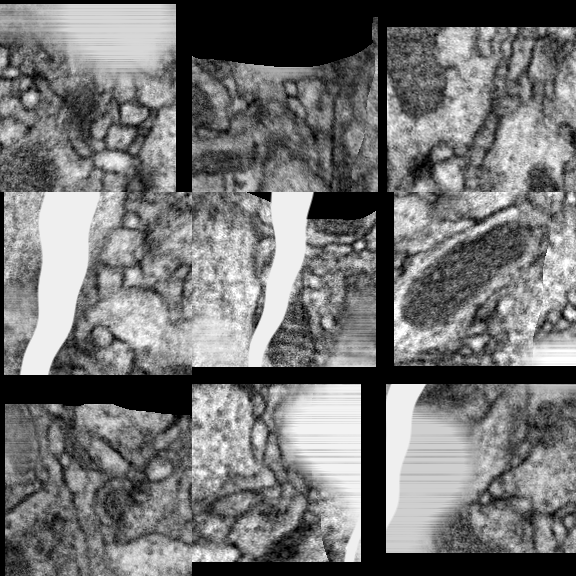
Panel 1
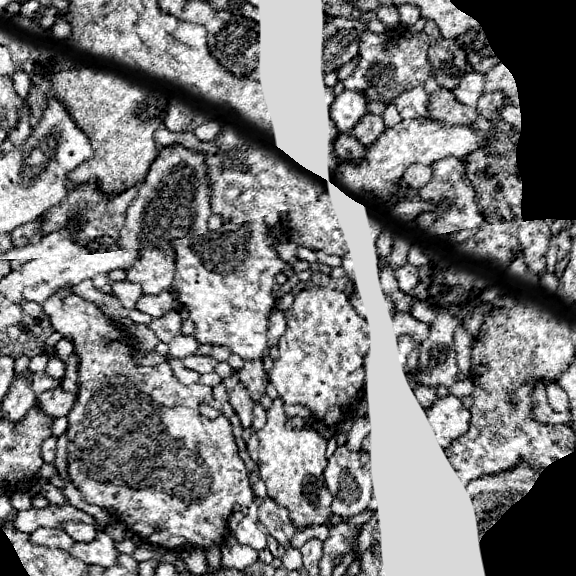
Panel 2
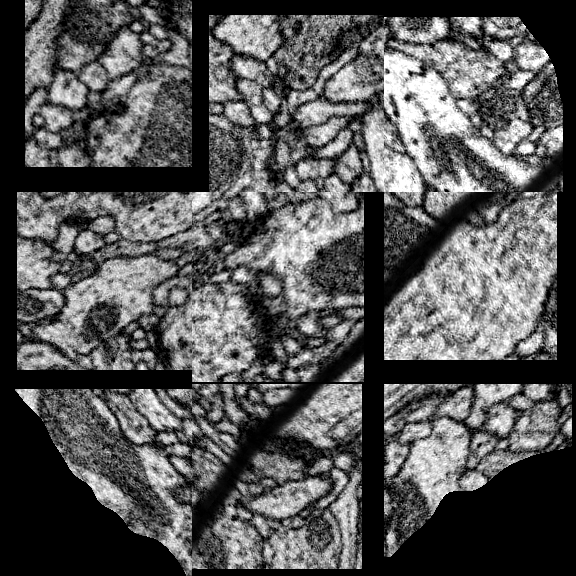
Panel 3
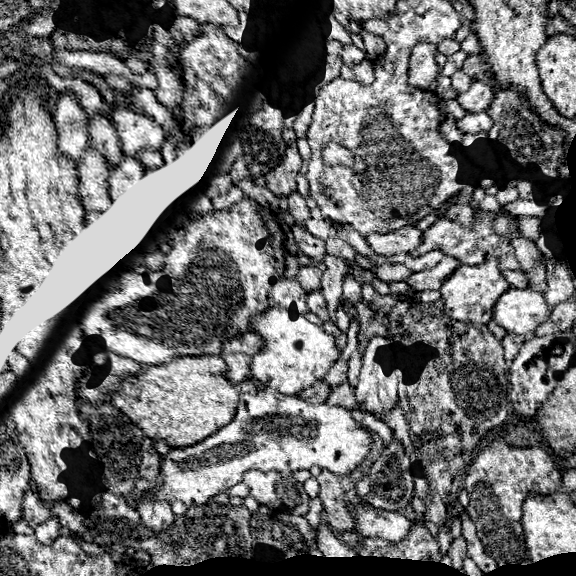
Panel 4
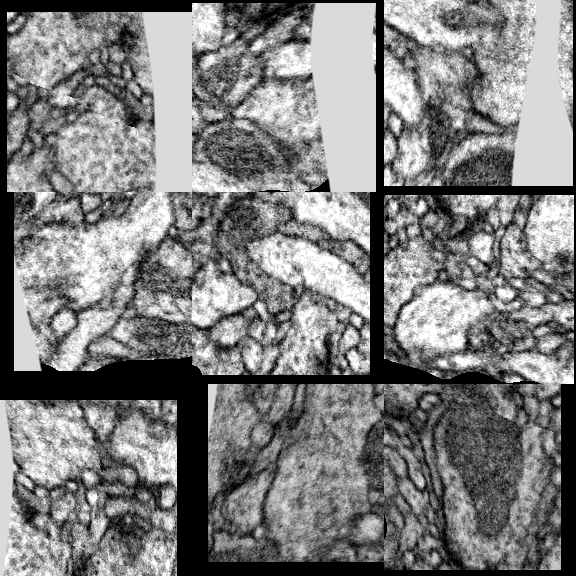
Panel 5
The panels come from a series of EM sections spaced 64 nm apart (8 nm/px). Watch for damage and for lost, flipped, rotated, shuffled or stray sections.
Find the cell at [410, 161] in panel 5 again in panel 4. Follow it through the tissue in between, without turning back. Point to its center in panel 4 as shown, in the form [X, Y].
[292, 295]

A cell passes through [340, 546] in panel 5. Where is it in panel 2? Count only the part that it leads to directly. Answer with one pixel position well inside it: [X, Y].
[345, 147]

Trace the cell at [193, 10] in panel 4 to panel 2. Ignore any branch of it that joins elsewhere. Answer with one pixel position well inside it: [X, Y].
[448, 418]

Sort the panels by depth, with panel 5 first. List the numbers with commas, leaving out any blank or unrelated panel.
5, 2, 1, 3, 4

